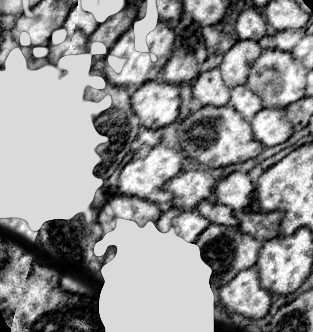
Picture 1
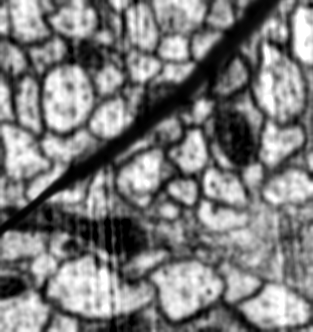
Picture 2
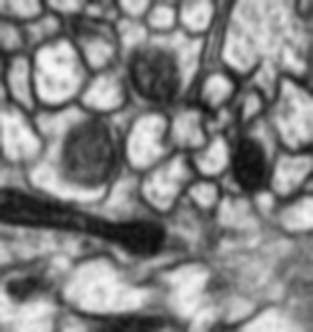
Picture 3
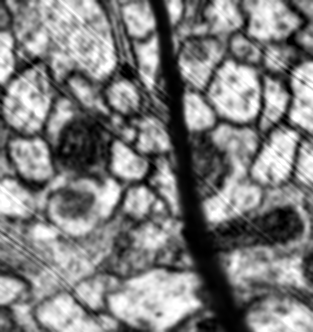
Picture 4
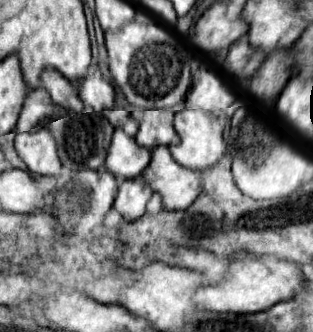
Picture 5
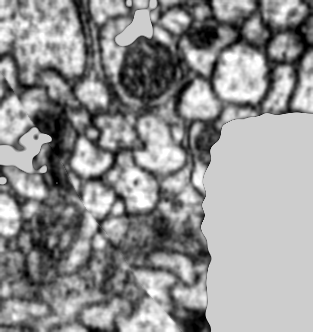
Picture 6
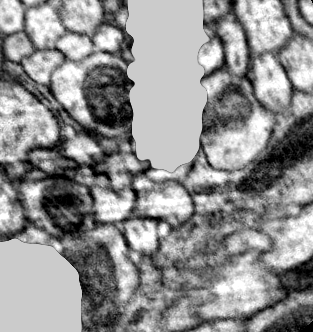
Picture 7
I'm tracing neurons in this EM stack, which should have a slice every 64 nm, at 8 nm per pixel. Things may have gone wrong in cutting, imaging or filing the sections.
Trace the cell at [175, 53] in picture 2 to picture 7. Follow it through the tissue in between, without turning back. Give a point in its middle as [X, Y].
[76, 45]

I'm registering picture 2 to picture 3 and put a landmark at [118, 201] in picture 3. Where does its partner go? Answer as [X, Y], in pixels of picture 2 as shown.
[98, 198]

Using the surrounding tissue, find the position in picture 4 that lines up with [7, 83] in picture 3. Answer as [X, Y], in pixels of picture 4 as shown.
[288, 101]

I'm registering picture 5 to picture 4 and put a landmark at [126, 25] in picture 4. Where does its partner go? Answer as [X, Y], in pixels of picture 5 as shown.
[100, 18]

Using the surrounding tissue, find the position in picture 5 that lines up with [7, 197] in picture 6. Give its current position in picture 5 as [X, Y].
[18, 173]

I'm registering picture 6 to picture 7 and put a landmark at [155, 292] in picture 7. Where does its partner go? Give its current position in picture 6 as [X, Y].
[97, 284]

